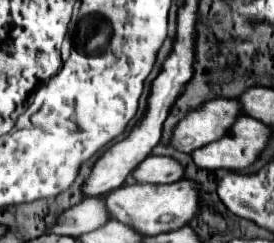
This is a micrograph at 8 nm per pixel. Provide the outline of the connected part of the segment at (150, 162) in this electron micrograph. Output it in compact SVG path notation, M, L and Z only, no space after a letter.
M147 156L135 170L133 178L137 182L149 182L149 184L173 184L181 180L185 174L185 168L181 162L169 156Z

